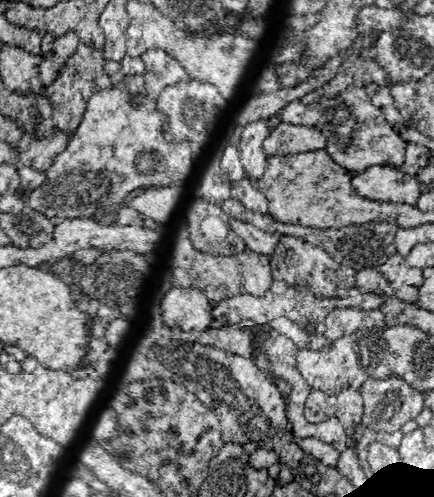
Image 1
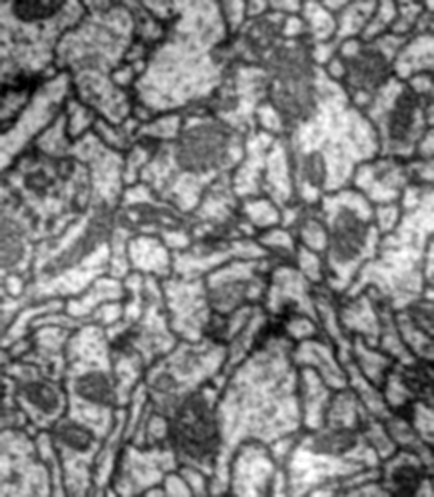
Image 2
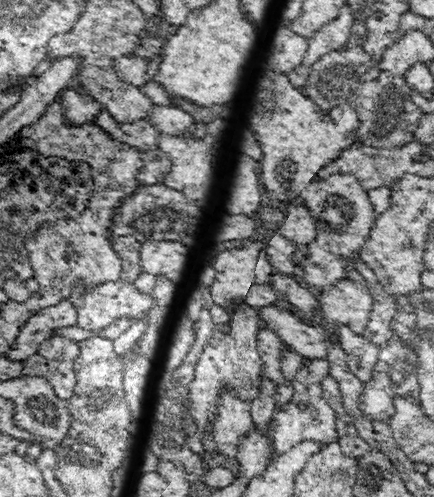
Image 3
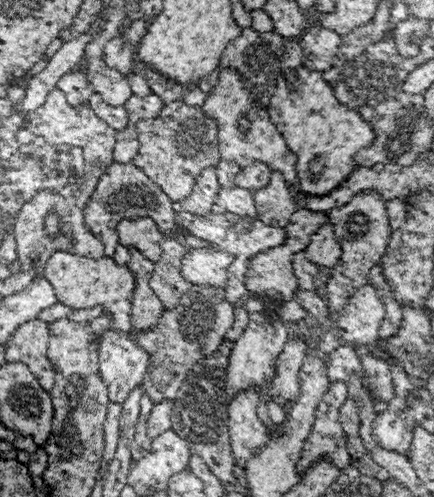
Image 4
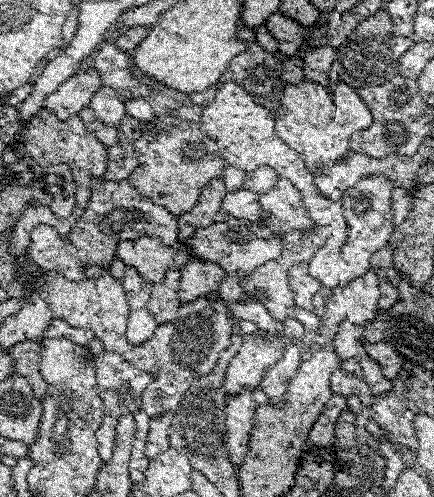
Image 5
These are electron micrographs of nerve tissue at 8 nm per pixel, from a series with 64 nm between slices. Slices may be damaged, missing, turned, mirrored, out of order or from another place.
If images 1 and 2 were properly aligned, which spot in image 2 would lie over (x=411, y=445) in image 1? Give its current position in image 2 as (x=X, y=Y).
(x=6, y=416)

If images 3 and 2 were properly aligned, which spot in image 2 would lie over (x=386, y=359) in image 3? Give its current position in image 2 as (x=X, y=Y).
(x=400, y=371)

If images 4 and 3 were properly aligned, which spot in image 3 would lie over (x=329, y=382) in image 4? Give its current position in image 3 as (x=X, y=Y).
(x=308, y=361)

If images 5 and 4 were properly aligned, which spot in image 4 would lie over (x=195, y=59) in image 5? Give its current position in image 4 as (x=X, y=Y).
(x=197, y=43)

